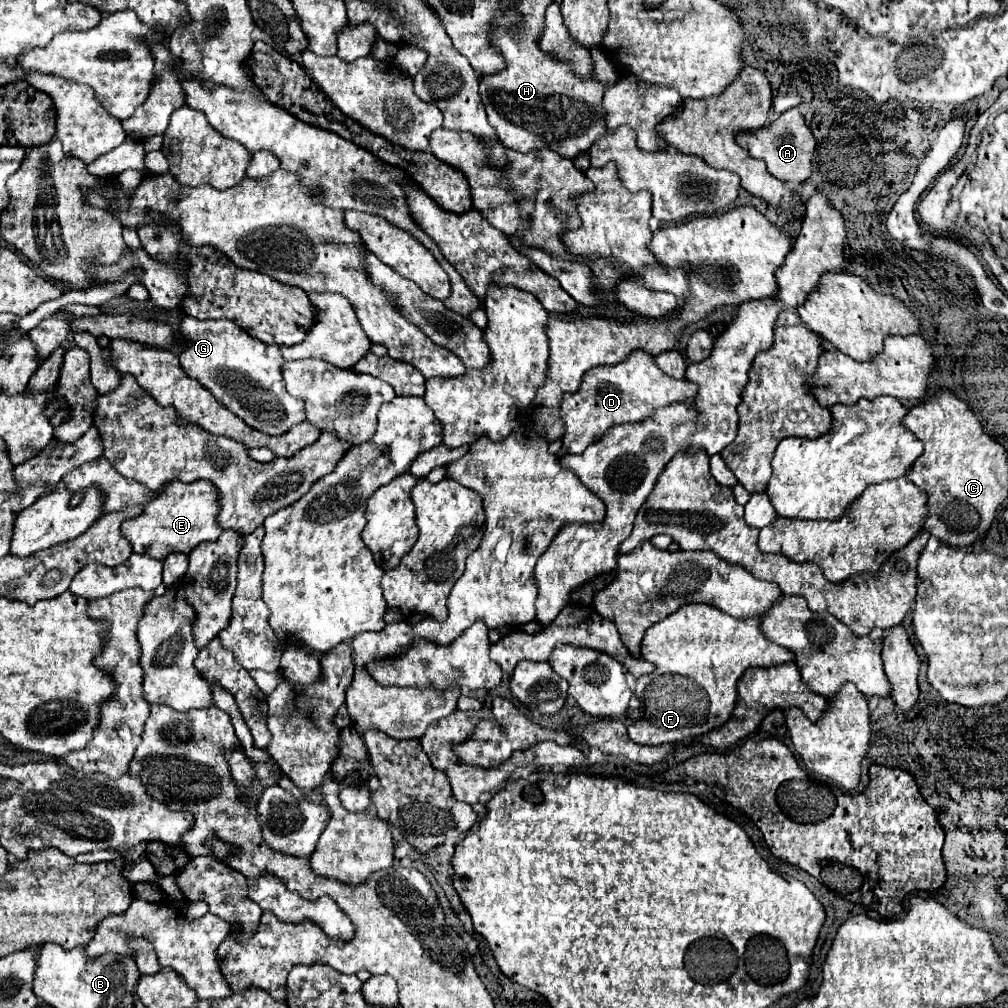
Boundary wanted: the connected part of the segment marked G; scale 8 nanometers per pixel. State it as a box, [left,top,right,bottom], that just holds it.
[176,316,304,436]

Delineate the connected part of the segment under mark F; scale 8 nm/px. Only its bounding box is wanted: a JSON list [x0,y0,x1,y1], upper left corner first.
[628,604,794,744]

